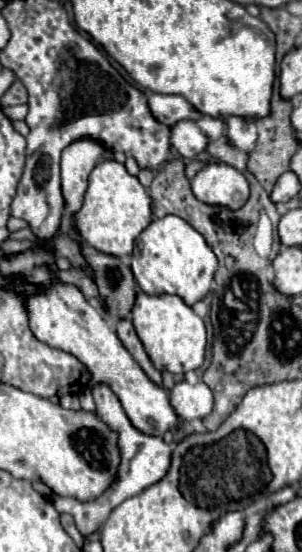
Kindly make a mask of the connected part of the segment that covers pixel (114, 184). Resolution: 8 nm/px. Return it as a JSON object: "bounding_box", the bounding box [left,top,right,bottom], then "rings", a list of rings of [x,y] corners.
{"bounding_box":[74,161,152,257],"rings":[[[102,161],[88,177],[88,189],[82,207],[74,213],[74,221],[80,239],[90,247],[106,255],[124,257],[132,253],[136,237],[152,221],[152,199],[140,185],[138,177],[130,175],[122,163]]]}

